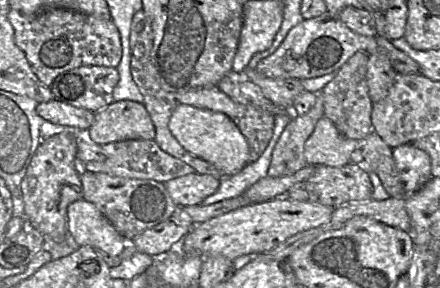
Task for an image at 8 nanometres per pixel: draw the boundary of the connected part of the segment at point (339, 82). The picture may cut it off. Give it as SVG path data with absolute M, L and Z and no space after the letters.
M365 51L354 53L339 68L334 79L320 92L324 105L324 116L334 123L344 137L359 141L363 141L373 131L371 122L373 102L369 96L366 81L368 58L369 54Z

